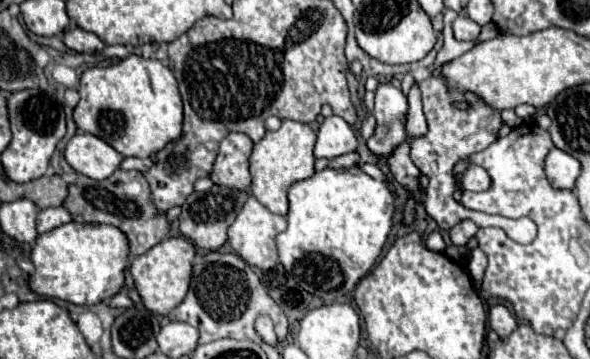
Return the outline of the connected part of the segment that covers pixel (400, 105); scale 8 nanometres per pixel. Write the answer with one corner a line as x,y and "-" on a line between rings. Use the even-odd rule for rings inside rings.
381,82
375,90
375,108
377,130
367,140
367,146
373,154
389,156
391,150
405,140
405,114
407,98
391,82

